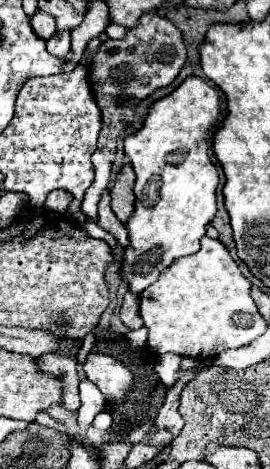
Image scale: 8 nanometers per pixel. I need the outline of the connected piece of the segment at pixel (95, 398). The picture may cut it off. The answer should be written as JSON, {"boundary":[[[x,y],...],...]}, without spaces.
{"boundary":[[[87,378],[81,380],[81,384],[79,384],[79,398],[81,398],[81,406],[77,410],[79,434],[75,438],[83,440],[85,432],[87,432],[87,426],[93,422],[95,414],[99,414],[105,408],[105,402],[103,402],[103,394]]]}

